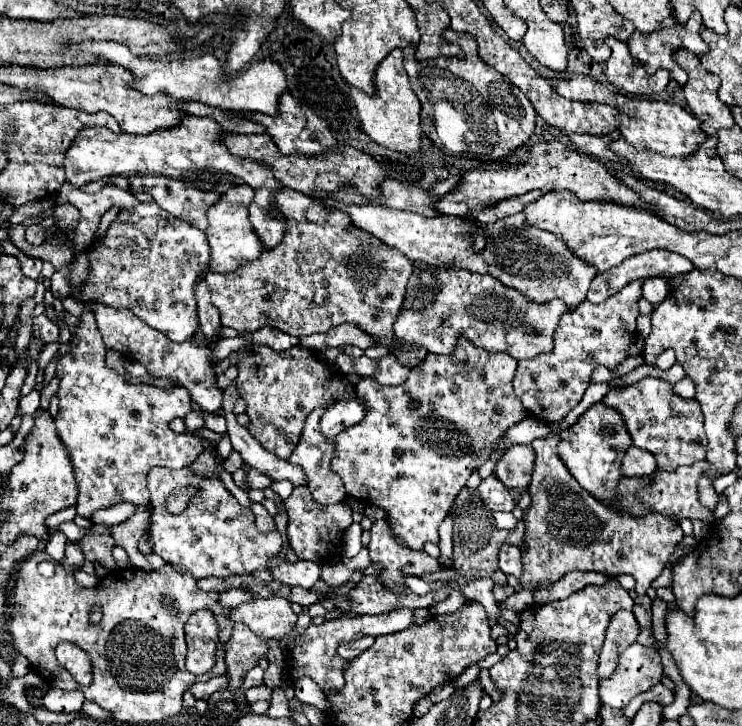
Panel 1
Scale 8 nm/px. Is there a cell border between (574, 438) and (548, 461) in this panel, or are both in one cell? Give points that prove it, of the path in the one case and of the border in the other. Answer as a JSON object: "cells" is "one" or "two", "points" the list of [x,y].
{"cells":"two","points":[[559,435],[558,454],[561,461],[564,462],[566,468],[570,471],[570,474],[598,502],[614,510]]}

